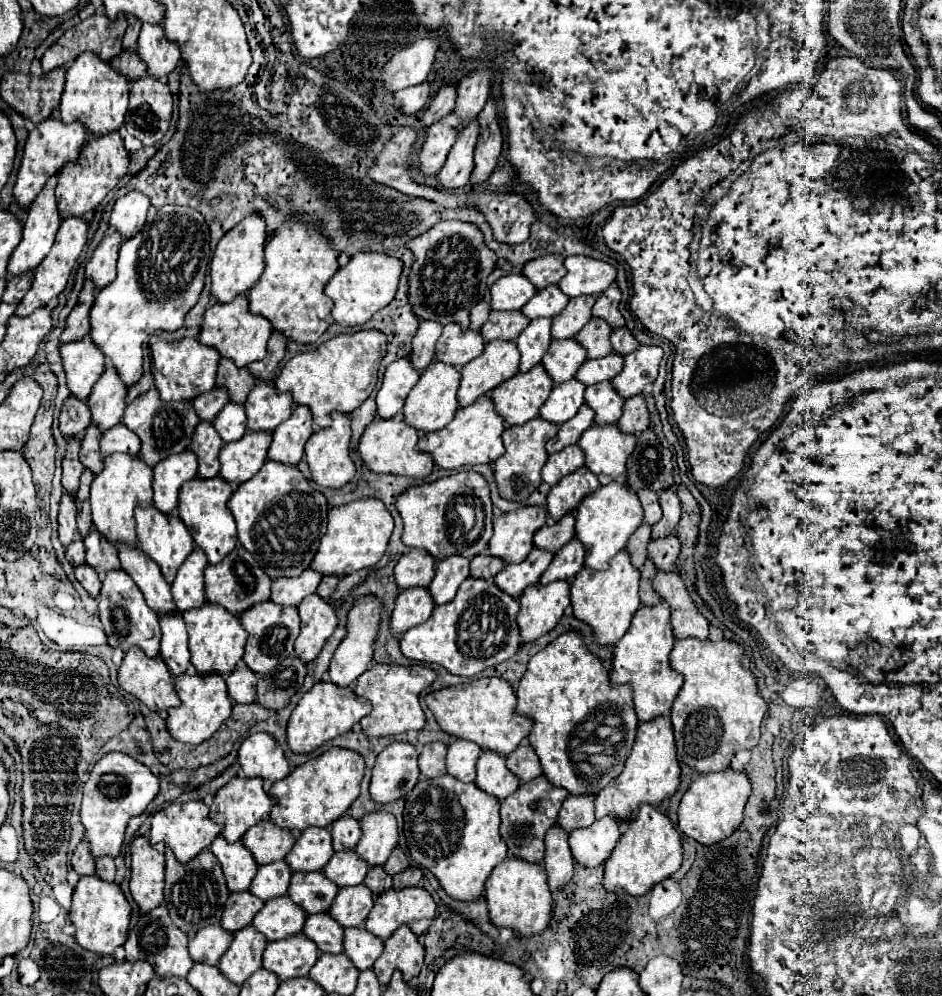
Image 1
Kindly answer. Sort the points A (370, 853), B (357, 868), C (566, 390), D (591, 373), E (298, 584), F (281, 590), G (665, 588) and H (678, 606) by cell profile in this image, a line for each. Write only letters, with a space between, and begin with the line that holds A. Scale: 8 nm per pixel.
A
B
C
D
E F
G H

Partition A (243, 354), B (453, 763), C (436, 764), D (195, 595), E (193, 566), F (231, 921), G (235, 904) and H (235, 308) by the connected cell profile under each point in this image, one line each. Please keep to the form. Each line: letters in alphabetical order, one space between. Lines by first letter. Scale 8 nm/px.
A H
B
C
D E
F G

